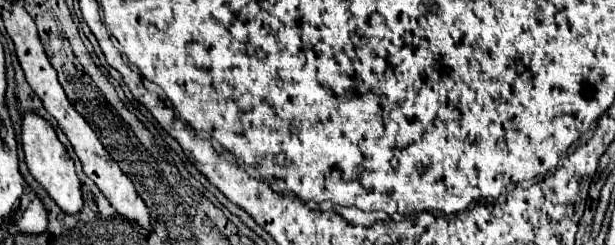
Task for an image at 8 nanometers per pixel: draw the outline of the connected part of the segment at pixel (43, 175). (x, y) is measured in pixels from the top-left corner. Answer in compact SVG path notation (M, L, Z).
M24 113L24 119L22 119L22 147L24 147L24 153L26 153L26 163L28 163L30 173L48 191L48 195L56 201L56 205L64 213L80 213L80 209L84 207L84 197L82 197L80 179L76 175L74 161L68 155L66 147L56 137L52 125L44 117L38 117L36 113Z

